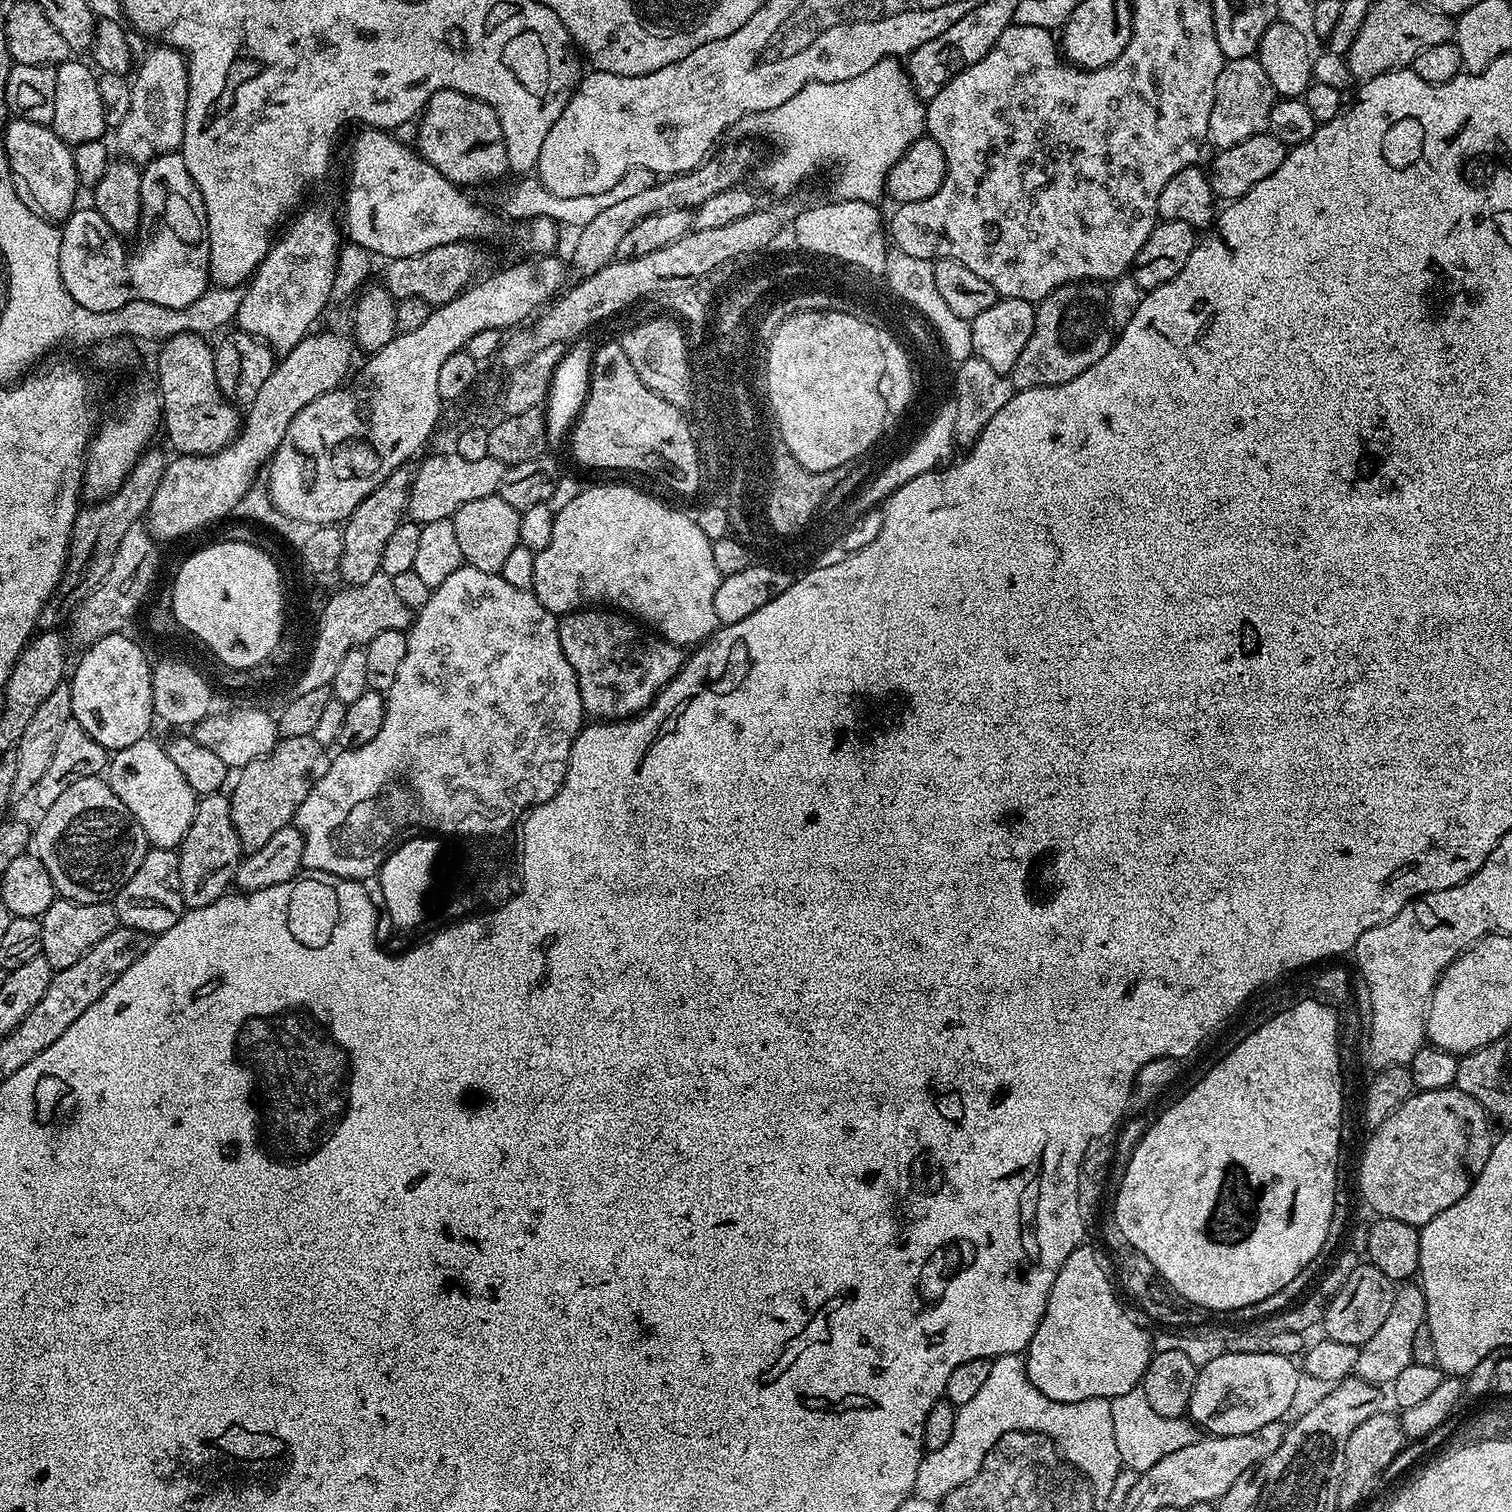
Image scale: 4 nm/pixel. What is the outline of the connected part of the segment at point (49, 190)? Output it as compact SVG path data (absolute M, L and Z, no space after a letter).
M12 118L3 125L2 132L2 146L6 150L8 164L12 168L13 177L20 179L21 176L24 179L23 191L27 199L35 205L40 215L49 221L67 220L78 204L76 192L81 191L78 174L74 170L72 148L65 140L58 138L58 134L47 124Z

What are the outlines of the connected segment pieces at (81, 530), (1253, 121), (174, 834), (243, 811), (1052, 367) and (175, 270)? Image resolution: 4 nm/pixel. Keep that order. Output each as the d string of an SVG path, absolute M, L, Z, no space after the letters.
M156 446L149 447L147 452L140 455L138 462L114 495L105 496L103 500L81 507L70 532L68 561L64 573L40 615L41 629L52 630L60 626L56 624L63 625L76 607L103 582L110 571L110 566L113 565L114 554L118 554L118 546L122 543L126 530L141 523L142 517L147 513L154 498L154 490L158 490L158 482L162 482L165 463L166 456L163 456Z
M1256 56L1229 60L1218 74L1214 86L1214 110L1210 110L1208 139L1213 149L1229 148L1251 136L1257 136L1268 127L1270 110L1277 102L1276 91L1266 78Z
M145 738L134 742L134 746L112 752L106 779L110 790L122 798L126 810L142 826L149 845L175 849L183 842L186 830L190 830L198 797L190 782L182 778L178 766L174 766L170 754L166 754L164 744L152 739Z
M285 736L277 739L275 746L270 750L270 754L266 754L262 758L258 758L254 762L250 762L245 768L239 769L240 776L231 785L230 814L234 822L234 830L238 830L238 838L240 839L240 847L245 853L259 850L261 846L266 846L266 841L274 835L278 834L278 830L289 827L295 821L298 806L302 806L302 802L306 802L306 794L310 794L310 790L316 785L316 781L320 779L324 773L326 765L329 763L330 756L325 745L318 743L314 737L299 736L298 738L290 738Z
M1082 280L1064 284L1036 304L1034 334L1018 354L1010 379L1013 389L1058 386L1078 378L1112 349L1114 332L1106 319L1108 290L1103 283Z
M179 151L167 152L151 160L149 164L143 165L140 174L140 230L135 240L136 252L134 248L134 254L129 254L129 256L124 259L124 262L120 264L118 270L128 272L128 274L132 276L132 292L136 300L141 300L142 302L158 302L158 306L181 308L182 306L190 306L190 302L198 302L198 298L202 298L202 294L208 291L210 287L210 277L208 274L208 267L210 266L210 246L208 245L206 210L202 202L202 194L198 190L194 178L190 178L190 170L186 170L186 162Z

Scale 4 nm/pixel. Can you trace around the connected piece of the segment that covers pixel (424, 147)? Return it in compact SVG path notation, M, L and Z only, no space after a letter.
M443 88L428 99L418 123L420 129L414 144L420 157L451 184L480 184L483 180L496 180L509 171L508 142L502 138L502 126L486 102Z

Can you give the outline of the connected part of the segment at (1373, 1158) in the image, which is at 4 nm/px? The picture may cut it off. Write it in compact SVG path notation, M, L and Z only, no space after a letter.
M1455 1086L1446 1090L1416 1092L1394 1114L1390 1114L1376 1128L1371 1129L1364 1153L1360 1156L1360 1169L1356 1180L1360 1183L1360 1196L1376 1211L1377 1217L1423 1226L1429 1224L1442 1210L1450 1210L1454 1202L1468 1195L1477 1174L1490 1158L1494 1135L1488 1129L1490 1117L1470 1094L1462 1094Z

